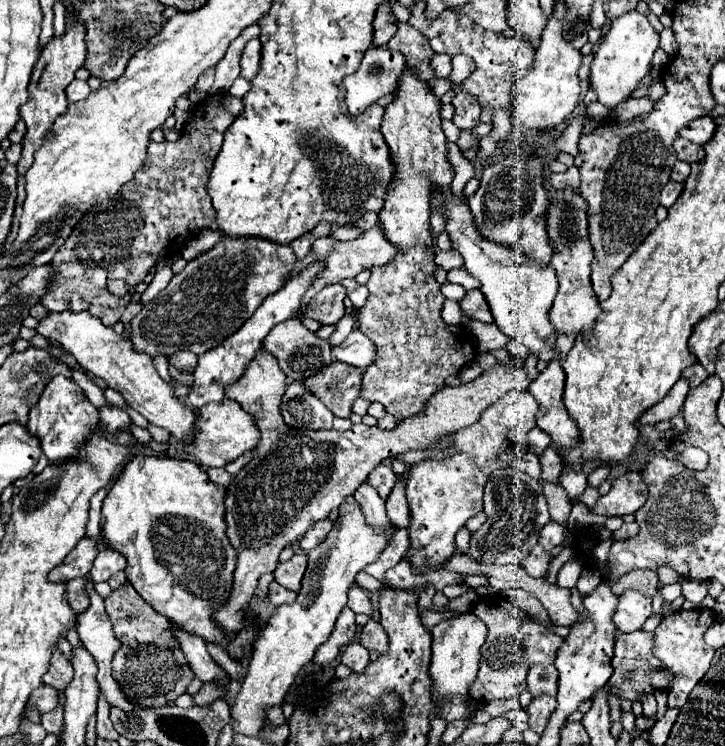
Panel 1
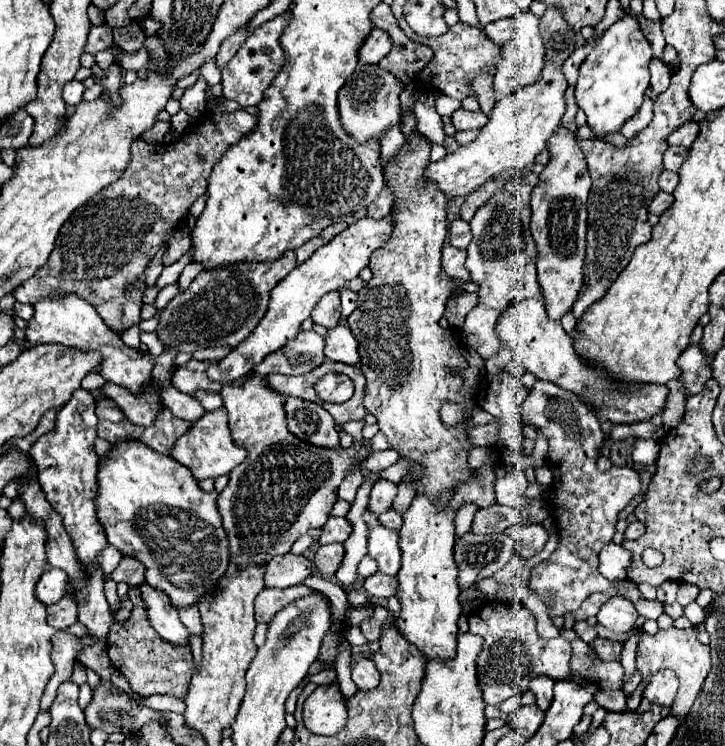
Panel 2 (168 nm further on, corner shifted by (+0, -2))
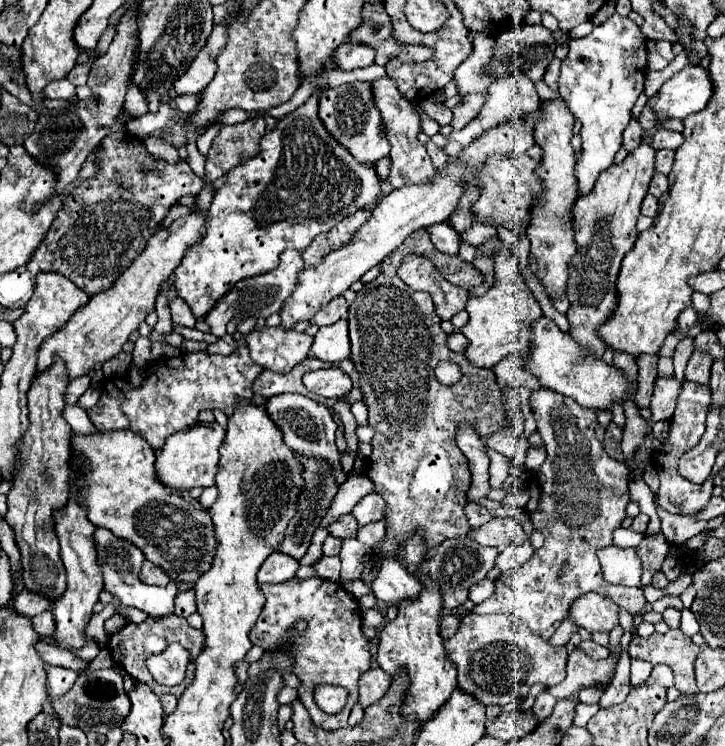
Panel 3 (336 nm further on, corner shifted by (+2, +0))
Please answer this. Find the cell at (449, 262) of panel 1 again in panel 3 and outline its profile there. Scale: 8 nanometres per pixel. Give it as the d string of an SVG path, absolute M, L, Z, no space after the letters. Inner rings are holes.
M442 222L442 224L432 224L430 228L430 238L434 242L434 246L448 254L448 256L458 256L458 248L460 248L460 236L458 232L448 224L448 222Z

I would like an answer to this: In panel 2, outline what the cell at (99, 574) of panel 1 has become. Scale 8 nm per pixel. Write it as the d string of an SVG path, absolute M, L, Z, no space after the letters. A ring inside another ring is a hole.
M122 558L112 574L114 582L126 582L128 586L140 586L144 582L144 564L136 558Z

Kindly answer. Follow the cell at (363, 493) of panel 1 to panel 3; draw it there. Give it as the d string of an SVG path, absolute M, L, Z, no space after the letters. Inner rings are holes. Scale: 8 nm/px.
M392 554L384 556L382 568L376 580L372 582L372 590L376 598L396 606L400 600L414 598L418 594L418 588L420 584L412 576L408 576L406 566L398 558L394 558Z

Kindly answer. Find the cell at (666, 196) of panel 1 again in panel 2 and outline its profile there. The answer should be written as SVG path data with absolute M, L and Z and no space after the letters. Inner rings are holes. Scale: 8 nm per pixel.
M658 192L656 196L654 196L654 200L650 202L650 206L648 206L648 210L652 212L652 214L662 214L664 210L668 210L668 206L672 204L672 194L666 194L666 192Z

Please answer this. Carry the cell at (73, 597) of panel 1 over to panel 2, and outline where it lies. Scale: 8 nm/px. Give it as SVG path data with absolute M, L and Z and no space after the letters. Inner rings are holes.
M62 598L60 602L46 608L48 610L48 624L56 630L66 630L78 620L78 606L70 598Z

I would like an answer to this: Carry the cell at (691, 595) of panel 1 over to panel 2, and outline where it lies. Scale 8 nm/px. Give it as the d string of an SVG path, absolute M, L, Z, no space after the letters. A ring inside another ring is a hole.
M692 602L692 604L688 604L688 606L684 606L684 616L694 624L694 626L700 626L702 622L704 622L704 610L696 604L696 602Z

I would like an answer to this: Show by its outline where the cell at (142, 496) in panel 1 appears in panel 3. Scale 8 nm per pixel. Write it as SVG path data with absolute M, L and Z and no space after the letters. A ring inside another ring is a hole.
M96 432L92 436L74 436L72 448L82 452L82 456L78 456L78 460L82 460L82 472L86 472L86 496L82 498L82 504L86 504L88 520L94 526L108 528L114 536L130 540L176 584L194 584L204 572L212 568L218 540L214 536L210 510L206 510L200 500L192 498L186 488L172 488L158 480L158 472L154 468L156 454L150 444L142 440L142 436L136 432Z

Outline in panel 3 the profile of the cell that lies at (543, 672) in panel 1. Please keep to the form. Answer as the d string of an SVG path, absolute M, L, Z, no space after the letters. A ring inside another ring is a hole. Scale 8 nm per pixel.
M542 690L534 702L532 712L534 712L534 716L538 716L538 720L544 720L546 716L550 716L554 704L556 704L556 698L552 694L548 694L548 690Z

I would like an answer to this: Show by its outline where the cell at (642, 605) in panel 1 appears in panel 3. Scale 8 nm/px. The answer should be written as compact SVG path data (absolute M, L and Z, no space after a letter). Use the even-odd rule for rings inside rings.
M590 592L590 596L582 596L582 600L570 608L570 616L590 632L610 632L618 626L618 604L614 604L610 596Z

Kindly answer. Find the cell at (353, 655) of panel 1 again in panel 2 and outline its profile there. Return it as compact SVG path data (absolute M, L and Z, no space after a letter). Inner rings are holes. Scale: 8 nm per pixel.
M364 658L352 664L352 680L360 690L374 690L380 684L380 672L372 660Z

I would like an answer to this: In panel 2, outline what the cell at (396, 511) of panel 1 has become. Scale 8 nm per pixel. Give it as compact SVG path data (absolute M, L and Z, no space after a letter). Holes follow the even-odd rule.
M388 510L388 512L380 514L378 518L380 518L380 524L386 526L386 528L390 528L390 530L392 528L394 530L400 530L400 526L402 526L402 516L398 512L394 512L394 510Z

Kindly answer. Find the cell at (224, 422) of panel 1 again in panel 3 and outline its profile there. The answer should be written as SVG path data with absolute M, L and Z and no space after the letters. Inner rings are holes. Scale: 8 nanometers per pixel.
M196 424L194 428L170 434L166 438L164 448L158 452L156 458L156 470L158 470L158 478L168 484L168 486L176 486L176 488L194 488L194 486L212 486L214 484L214 476L218 472L220 466L220 454L218 448L224 440L226 430L218 424Z

